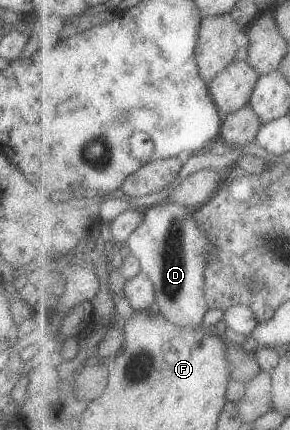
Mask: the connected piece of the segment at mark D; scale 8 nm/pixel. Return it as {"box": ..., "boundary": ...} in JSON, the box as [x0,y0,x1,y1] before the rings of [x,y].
{"box":[127,202,215,328],"boundary":[[[164,202],[145,210],[146,221],[135,232],[127,245],[131,249],[131,255],[141,260],[145,274],[151,276],[157,288],[157,311],[159,311],[169,322],[175,326],[187,328],[200,324],[205,320],[205,314],[209,312],[210,306],[207,302],[207,280],[206,273],[211,262],[211,254],[215,250],[209,232],[195,220],[197,208],[183,206],[183,204],[169,204]]]}

